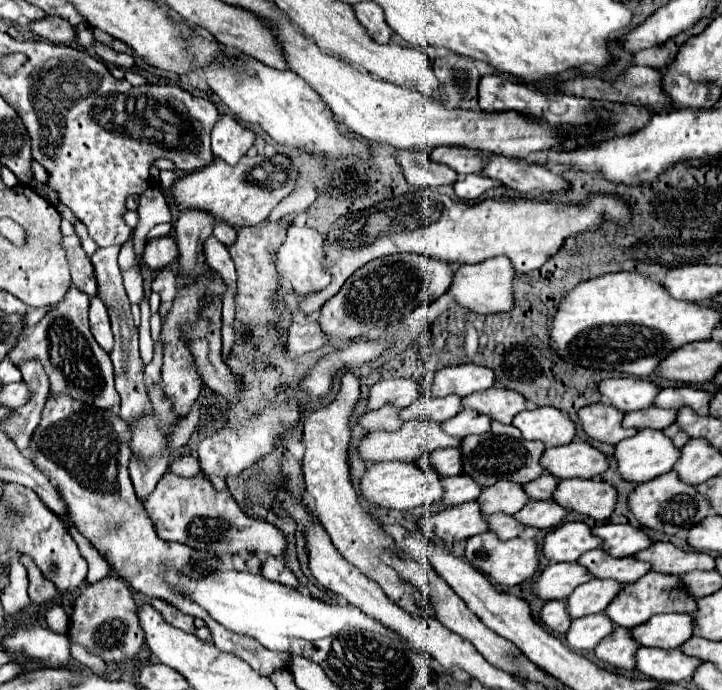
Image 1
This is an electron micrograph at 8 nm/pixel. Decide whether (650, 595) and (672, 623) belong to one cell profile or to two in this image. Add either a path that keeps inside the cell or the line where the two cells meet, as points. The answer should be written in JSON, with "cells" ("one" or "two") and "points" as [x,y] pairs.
{"cells":"two","points":[[631,629],[637,628],[638,626],[640,626],[640,624],[645,624],[652,616],[657,616],[658,614],[686,613],[692,615]]}

